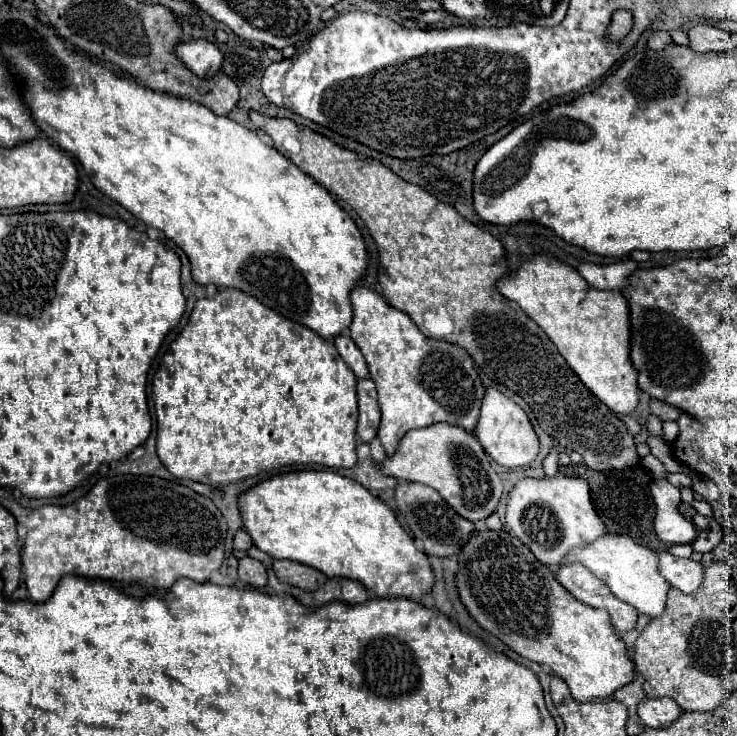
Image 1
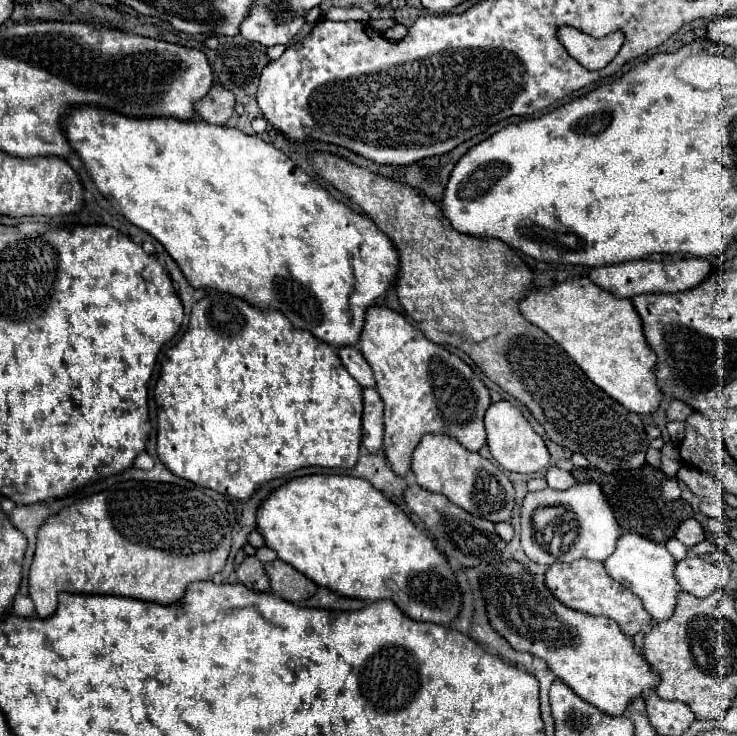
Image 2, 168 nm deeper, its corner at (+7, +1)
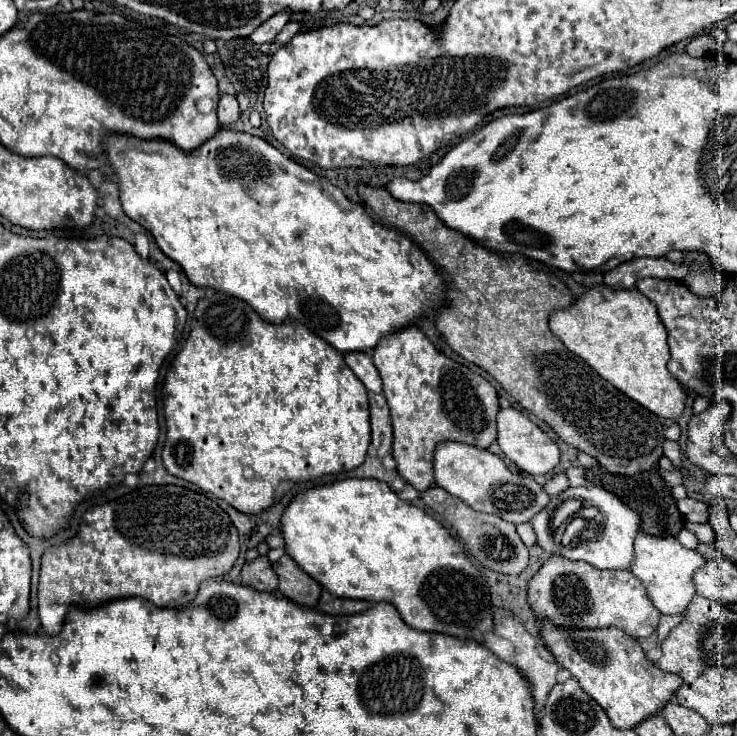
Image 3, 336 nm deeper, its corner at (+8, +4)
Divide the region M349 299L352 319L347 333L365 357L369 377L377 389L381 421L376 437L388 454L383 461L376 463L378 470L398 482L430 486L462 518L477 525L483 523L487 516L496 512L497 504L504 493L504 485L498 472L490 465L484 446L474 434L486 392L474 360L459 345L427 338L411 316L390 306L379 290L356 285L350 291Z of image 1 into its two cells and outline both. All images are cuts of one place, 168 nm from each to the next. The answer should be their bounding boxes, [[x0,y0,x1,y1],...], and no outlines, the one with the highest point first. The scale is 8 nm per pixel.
[[347,285,486,454],[376,422,504,525]]

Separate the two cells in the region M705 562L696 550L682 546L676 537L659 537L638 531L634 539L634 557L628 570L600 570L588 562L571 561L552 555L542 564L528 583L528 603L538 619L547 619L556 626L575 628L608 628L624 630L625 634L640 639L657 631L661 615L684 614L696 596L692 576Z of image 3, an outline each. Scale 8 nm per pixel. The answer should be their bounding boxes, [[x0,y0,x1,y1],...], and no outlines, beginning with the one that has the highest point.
[[628,531,704,615],[528,555,661,639]]

